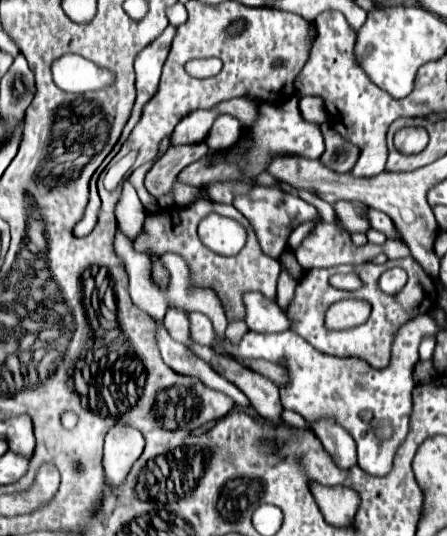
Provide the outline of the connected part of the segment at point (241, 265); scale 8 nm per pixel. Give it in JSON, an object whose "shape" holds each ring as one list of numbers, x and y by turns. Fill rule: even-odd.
{"shape":[[200,200,192,208,182,210,182,212,176,206,174,208,162,208,158,216,152,216,152,218,144,220,144,232,138,234,134,248,140,250,140,252,154,250,156,254,176,252,176,254,184,256,186,262,190,264,194,282,198,286,210,286,210,288,214,288,218,292,218,296,220,296,220,300,222,300,222,304,226,308,228,320,234,320,234,318,244,320,244,304,242,304,242,294,244,292,258,290,258,292,262,292,268,298,276,296,276,280,278,280,278,272,280,272,280,262,270,258,270,256,264,256,264,252,260,250,256,232,252,230,250,222,232,204,216,204,216,202,210,202,210,200],[218,210,220,210,222,216,238,220,248,230,246,246,236,256,214,254,198,238,198,232,196,232,198,222,204,216,208,216,210,212,218,212]]}

